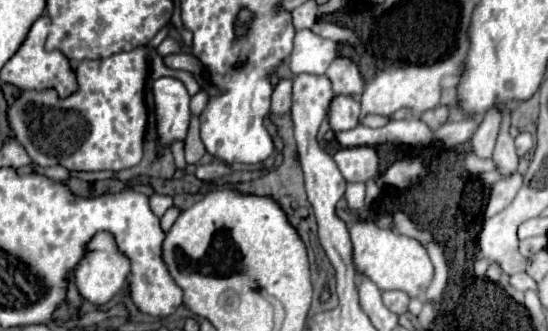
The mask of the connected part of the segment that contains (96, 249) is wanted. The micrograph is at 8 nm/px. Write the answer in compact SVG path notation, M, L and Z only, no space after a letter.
M96 234L96 238L92 238L86 256L82 258L82 262L74 272L80 296L94 306L110 302L122 290L122 286L126 286L128 274L130 274L130 262L128 258L124 258L124 254L120 254L120 250L116 250L116 244L112 242L110 234Z

